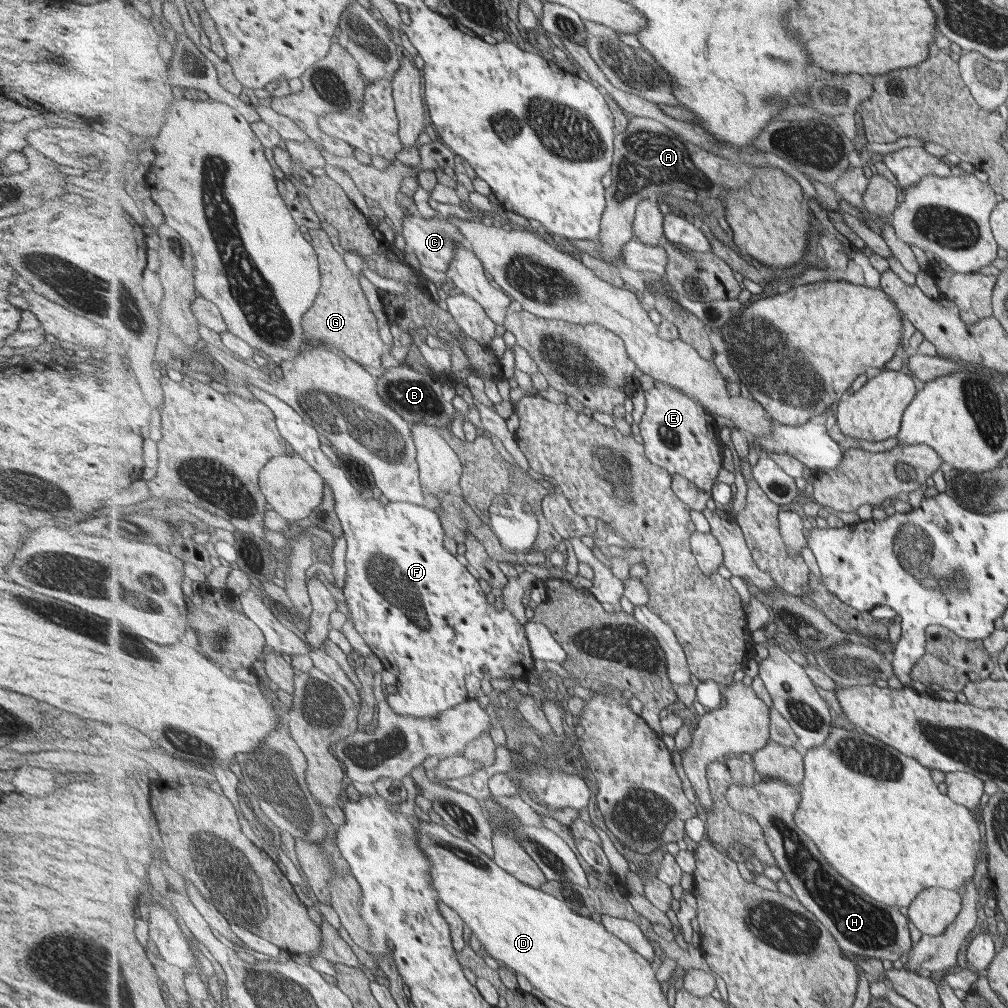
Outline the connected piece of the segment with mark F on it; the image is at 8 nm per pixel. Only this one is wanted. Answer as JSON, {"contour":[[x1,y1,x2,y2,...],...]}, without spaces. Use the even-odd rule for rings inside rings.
{"contour":[[248,382,245,385,255,394,258,402,271,408,290,449,300,454,319,473,325,484,333,489,335,513,342,522,344,537,348,542,346,565,349,578,345,596,353,624,383,666,398,676,398,692,388,695,390,707,398,715,434,719,469,699,465,686,467,674,488,680,507,678,520,681,530,677,537,668,525,626,508,608,499,609,497,603,489,604,487,593,483,592,479,580,445,548,445,530,437,512,423,504,389,501,383,505,379,499,366,498,361,488,357,488,357,480,347,476,345,470,337,468,333,460,327,458,327,454,321,450,319,432,305,424,299,412,277,396]]}

